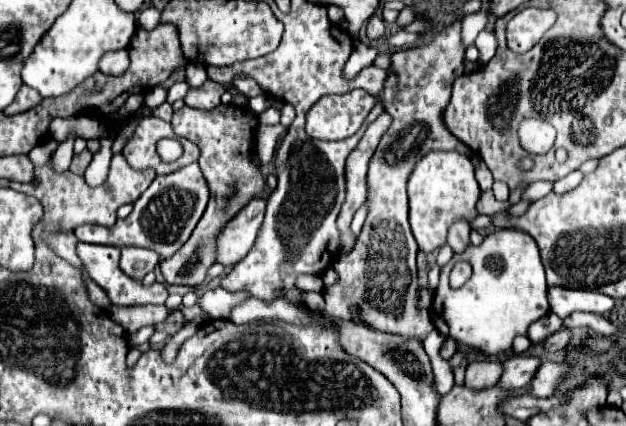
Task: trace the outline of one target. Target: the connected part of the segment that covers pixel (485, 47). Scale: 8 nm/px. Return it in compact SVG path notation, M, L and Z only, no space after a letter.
M482 30L482 32L478 34L478 38L476 38L474 44L476 44L478 52L480 52L480 56L478 56L478 66L484 66L484 64L496 54L496 38L494 38L492 32Z

